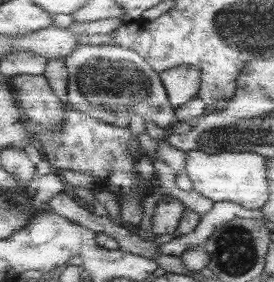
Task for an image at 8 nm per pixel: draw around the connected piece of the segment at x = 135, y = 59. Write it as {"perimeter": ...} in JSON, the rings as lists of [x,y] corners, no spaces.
{"perimeter":[[[85,44],[65,60],[72,78],[67,96],[71,108],[124,127],[128,127],[133,115],[139,113],[143,119],[153,120],[168,130],[180,123],[162,73],[156,71],[138,51],[119,44]]]}

